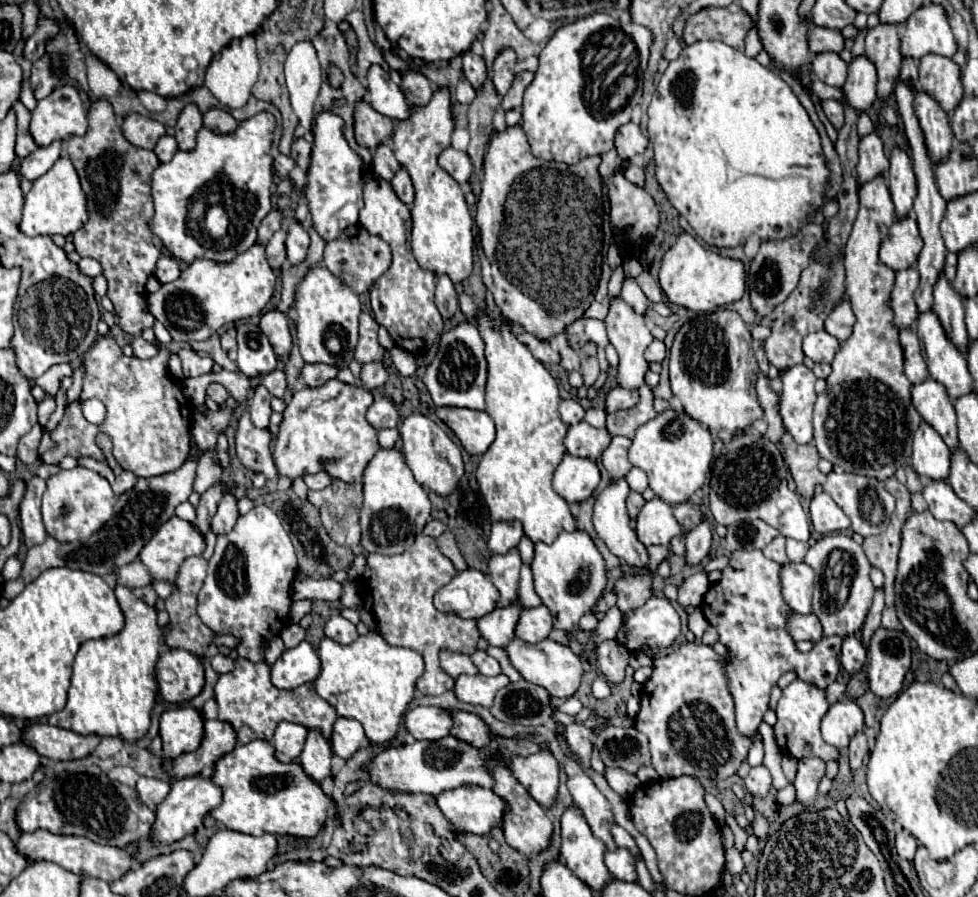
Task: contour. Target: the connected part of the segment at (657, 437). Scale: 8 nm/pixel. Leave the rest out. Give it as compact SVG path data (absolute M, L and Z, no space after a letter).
M668 408L636 430L630 448L630 462L648 474L650 488L658 498L668 504L680 504L702 488L712 460L712 444L712 434L706 426L690 418L686 412Z

